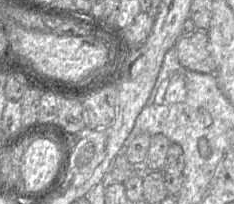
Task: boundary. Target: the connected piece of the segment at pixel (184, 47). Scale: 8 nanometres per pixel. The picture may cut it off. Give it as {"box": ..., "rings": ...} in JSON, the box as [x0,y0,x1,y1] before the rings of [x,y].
{"box":[175,32,216,74],"rings":[[[207,32],[182,35],[175,44],[178,59],[185,68],[199,73],[215,74],[216,63],[209,52]]]}

